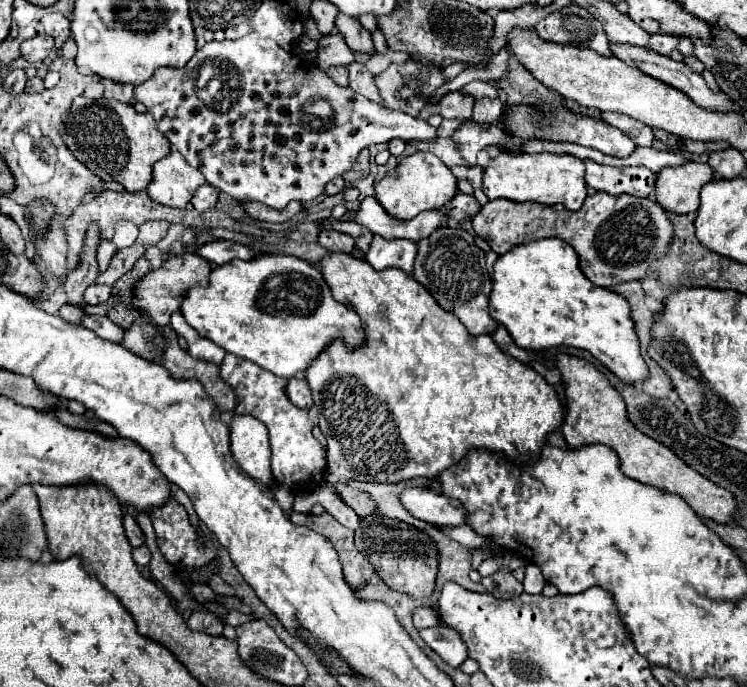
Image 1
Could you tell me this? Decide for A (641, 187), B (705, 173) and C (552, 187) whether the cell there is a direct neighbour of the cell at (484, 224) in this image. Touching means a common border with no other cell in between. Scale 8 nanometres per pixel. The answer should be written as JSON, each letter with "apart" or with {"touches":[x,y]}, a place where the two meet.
{"A":{"touches":[624,193]},"B":{"touches":[660,204]},"C":{"touches":[541,203]}}

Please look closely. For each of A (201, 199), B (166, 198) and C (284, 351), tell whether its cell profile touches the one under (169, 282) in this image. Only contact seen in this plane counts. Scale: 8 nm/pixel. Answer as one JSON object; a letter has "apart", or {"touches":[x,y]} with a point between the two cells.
{"A":"apart","B":"apart","C":{"touches":[196,286]}}

